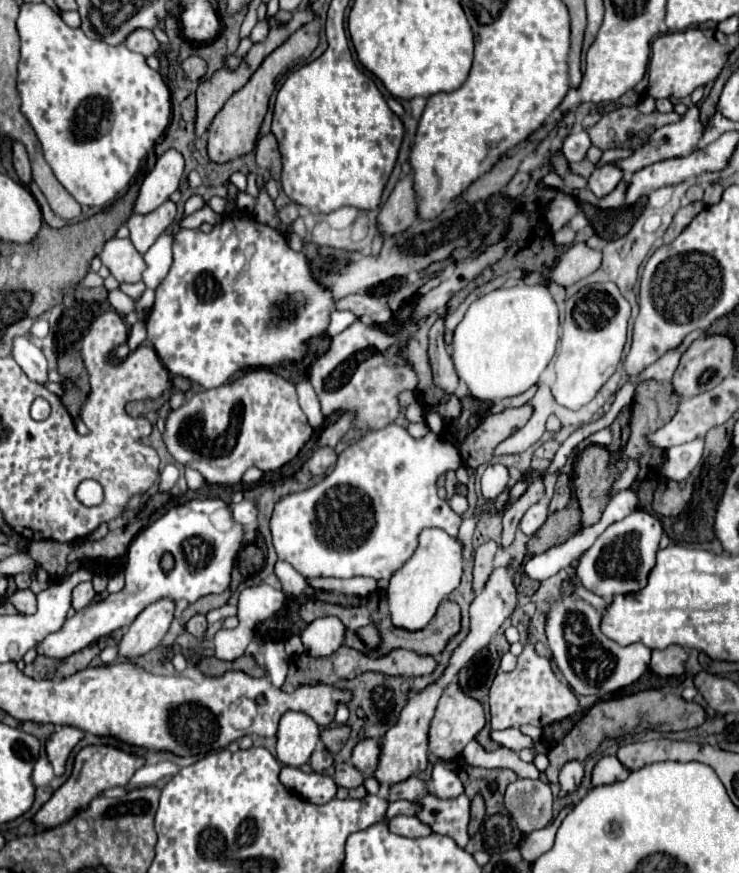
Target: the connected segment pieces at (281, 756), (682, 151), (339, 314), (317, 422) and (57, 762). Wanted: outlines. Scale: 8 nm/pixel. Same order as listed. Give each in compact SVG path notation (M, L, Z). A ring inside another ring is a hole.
M287 711L279 721L277 759L289 767L301 767L309 761L319 741L319 725L301 711Z
M693 105L681 117L679 123L671 123L655 129L643 147L639 147L627 159L613 161L613 165L619 167L625 175L635 173L641 171L643 167L649 167L651 163L689 155L699 147L701 137L703 137L703 125L699 121L699 107Z
M331 311L331 319L329 319L329 325L327 325L327 331L325 333L329 337L335 337L343 329L347 329L353 321L357 321L357 317L351 311Z
M305 379L305 381L299 381L297 383L297 395L299 395L299 405L303 409L303 413L307 415L309 419L309 425L313 429L321 427L323 423L323 413L321 413L321 407L319 407L319 399L315 395L315 389L311 387L311 383Z
M59 727L47 741L47 757L55 769L55 775L63 775L65 773L65 765L67 759L73 751L73 747L83 739L83 731L75 729L75 727Z

